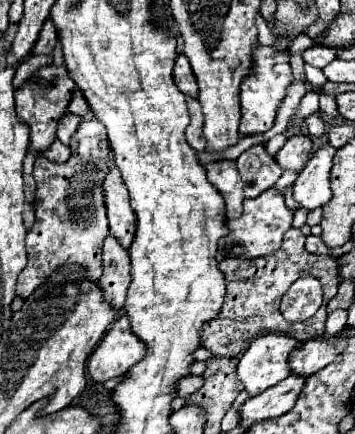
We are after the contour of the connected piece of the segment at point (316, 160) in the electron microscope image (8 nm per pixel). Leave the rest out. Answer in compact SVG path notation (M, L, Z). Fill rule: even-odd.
M331 144L321 146L305 164L305 168L299 172L295 184L293 184L293 198L303 208L319 208L325 202L331 200L331 188L329 188L329 170L333 164L335 148Z

